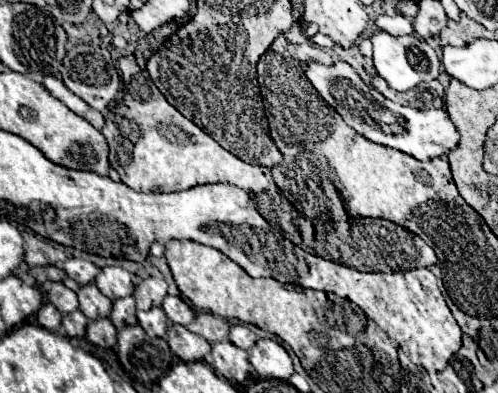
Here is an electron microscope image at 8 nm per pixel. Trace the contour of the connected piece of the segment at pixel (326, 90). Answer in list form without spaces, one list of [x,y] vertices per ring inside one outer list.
[[[338,61],[332,67],[308,65],[304,71],[306,71],[306,77],[310,79],[310,83],[314,85],[314,89],[320,93],[320,97],[328,105],[332,105],[352,129],[356,129],[360,135],[364,135],[366,139],[370,139],[374,143],[408,153],[408,155],[416,157],[418,161],[444,157],[452,149],[458,147],[460,133],[454,127],[446,109],[422,111],[422,109],[402,107],[390,99],[384,99],[378,91],[370,89],[356,75],[356,71],[344,61]]]

